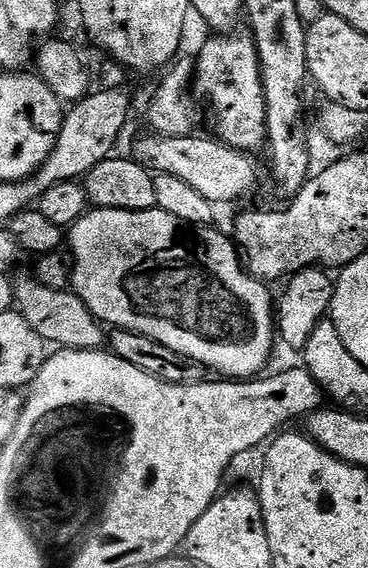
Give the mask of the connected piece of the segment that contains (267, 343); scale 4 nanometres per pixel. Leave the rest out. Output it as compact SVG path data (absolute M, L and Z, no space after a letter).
M101 207L99 209L92 209L85 213L76 223L73 223L70 227L70 247L72 243L73 251L70 254L70 283L74 288L75 294L80 296L82 302L92 310L93 315L100 320L101 324L107 325L112 329L123 329L125 331L133 331L139 335L145 335L150 337L154 341L158 341L158 345L166 345L166 349L170 349L174 353L178 353L182 357L187 359L193 359L194 362L199 363L201 367L207 369L209 372L217 371L217 376L223 377L228 381L251 381L257 377L263 376L264 371L268 367L268 362L272 359L272 337L274 341L274 299L268 296L269 288L265 286L261 280L256 279L252 274L246 270L243 263L240 262L240 253L236 249L235 242L231 238L228 239L220 231L215 231L215 226L212 225L196 225L192 226L182 221L178 221L178 217L170 217L170 213L161 211L159 209L153 209L151 211L123 211L122 209L106 209Z

